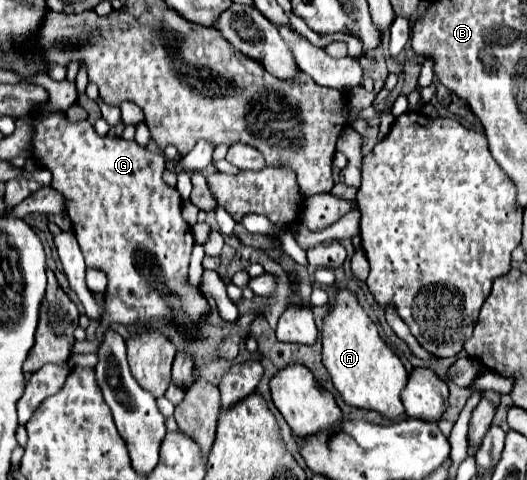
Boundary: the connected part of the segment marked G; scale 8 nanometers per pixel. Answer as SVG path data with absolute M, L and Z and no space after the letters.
M45 111L35 119L35 147L31 147L31 157L39 167L51 171L51 187L65 199L65 215L73 225L73 233L83 251L87 267L101 269L109 279L105 291L105 325L127 323L125 319L133 313L131 309L137 309L133 313L137 319L165 317L185 329L193 329L195 323L207 317L209 305L197 289L187 285L189 257L195 239L191 227L181 215L183 201L177 189L167 187L161 179L165 157L161 153L151 153L149 149L143 149L135 141L127 141L123 137L101 137L95 133L89 121L67 123L63 115L63 111Z

